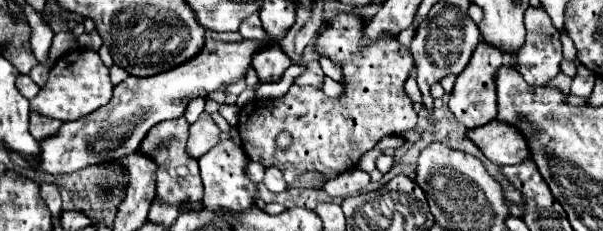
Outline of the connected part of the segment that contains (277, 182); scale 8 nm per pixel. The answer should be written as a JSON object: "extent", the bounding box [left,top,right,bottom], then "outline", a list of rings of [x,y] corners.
{"extent":[263,168,287,192],"outline":[[[267,168],[267,170],[265,170],[263,184],[265,184],[271,192],[283,192],[283,190],[287,188],[287,184],[285,184],[283,174],[281,174],[279,168]]]}

